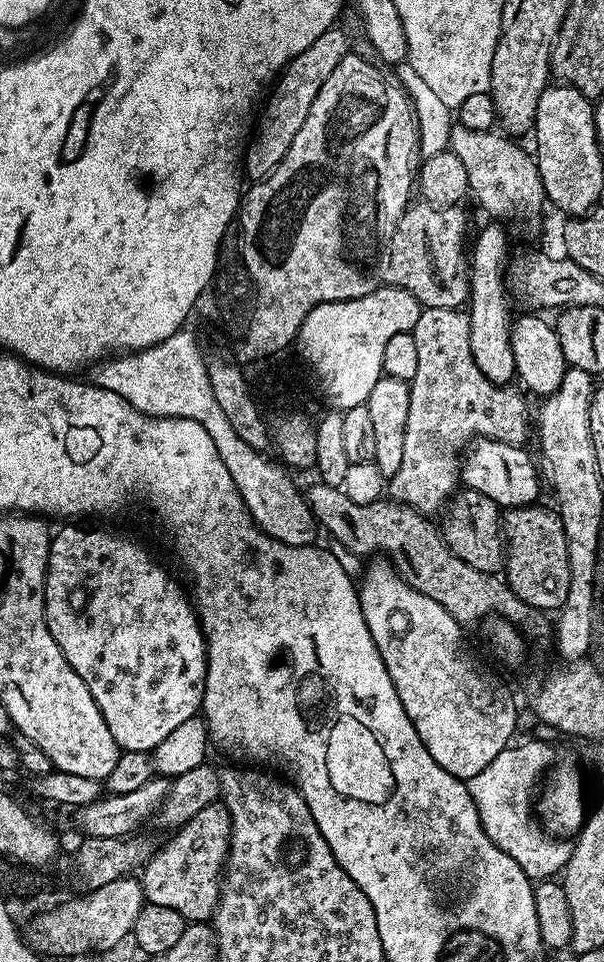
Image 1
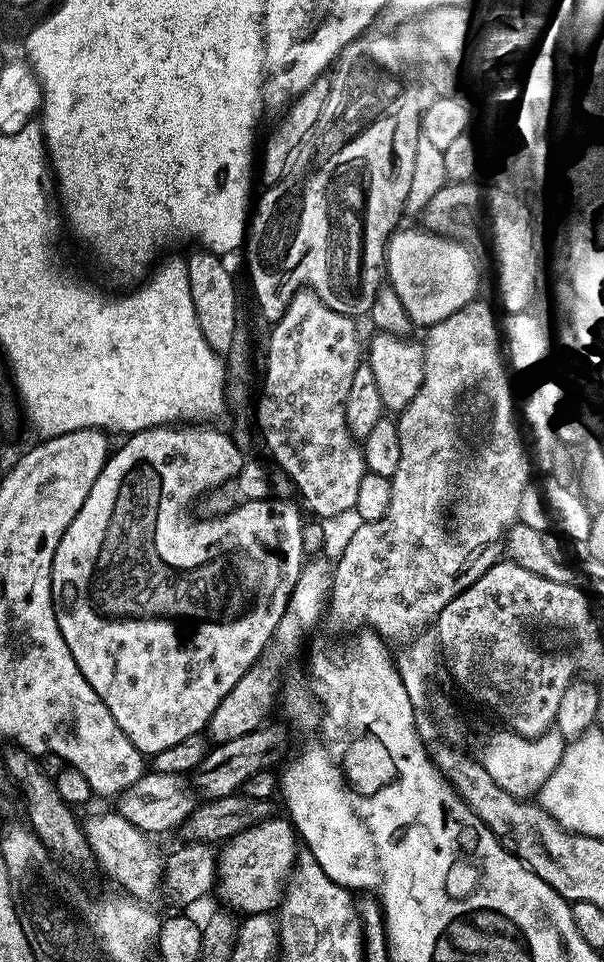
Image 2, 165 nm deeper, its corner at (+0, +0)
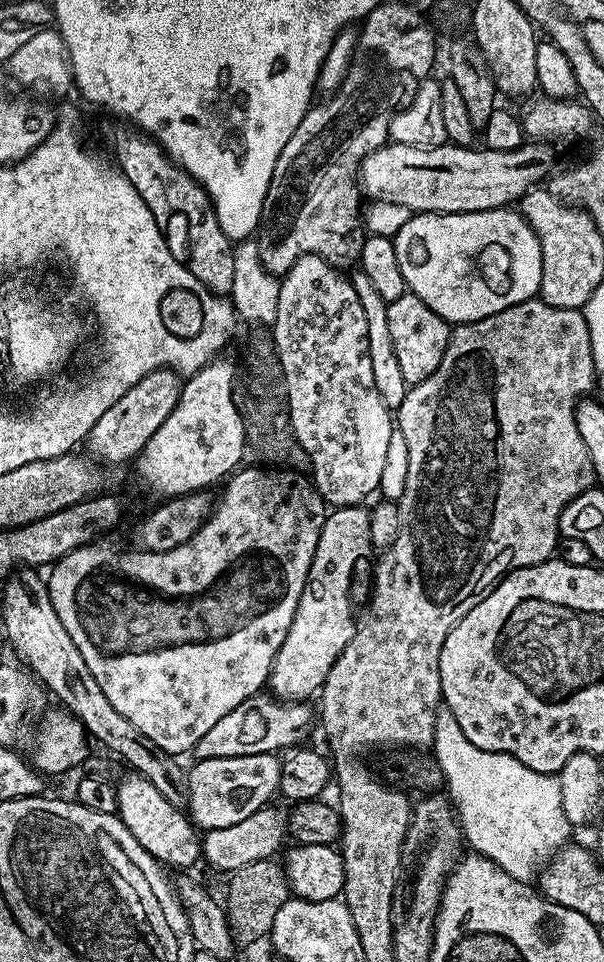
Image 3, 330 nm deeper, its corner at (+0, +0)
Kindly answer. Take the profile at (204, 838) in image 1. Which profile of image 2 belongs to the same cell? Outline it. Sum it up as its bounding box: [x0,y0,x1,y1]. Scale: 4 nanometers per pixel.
[218,818,297,914]

